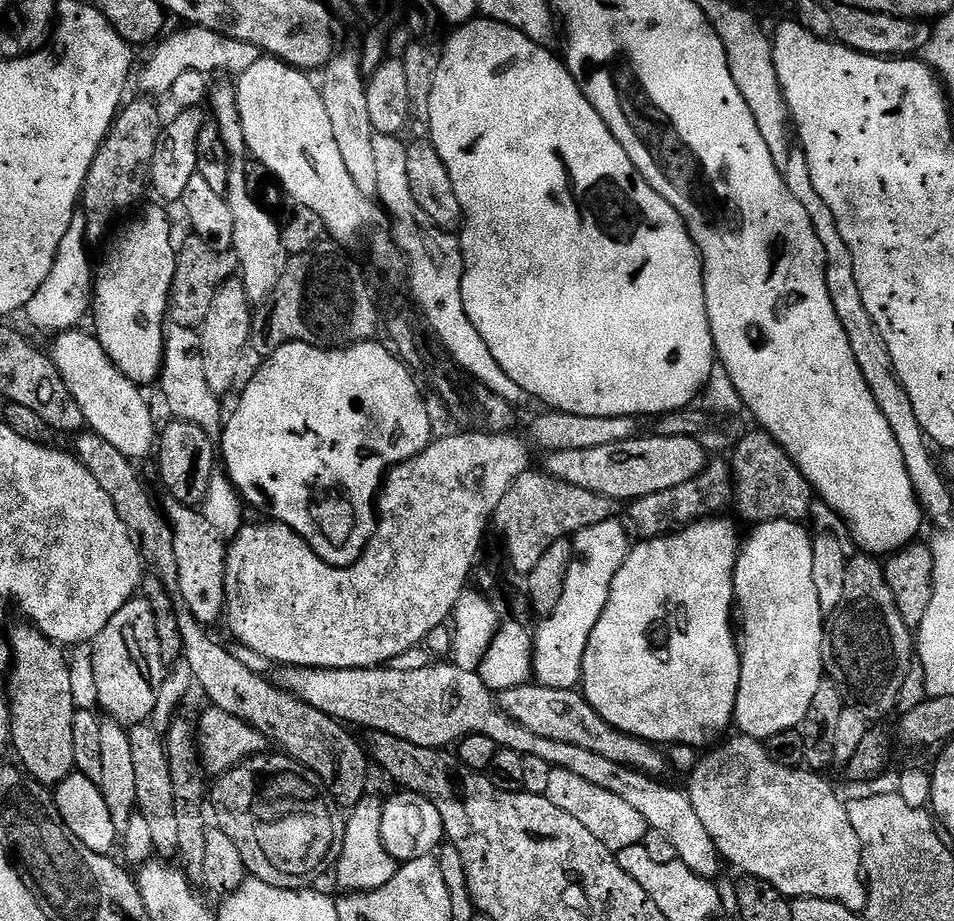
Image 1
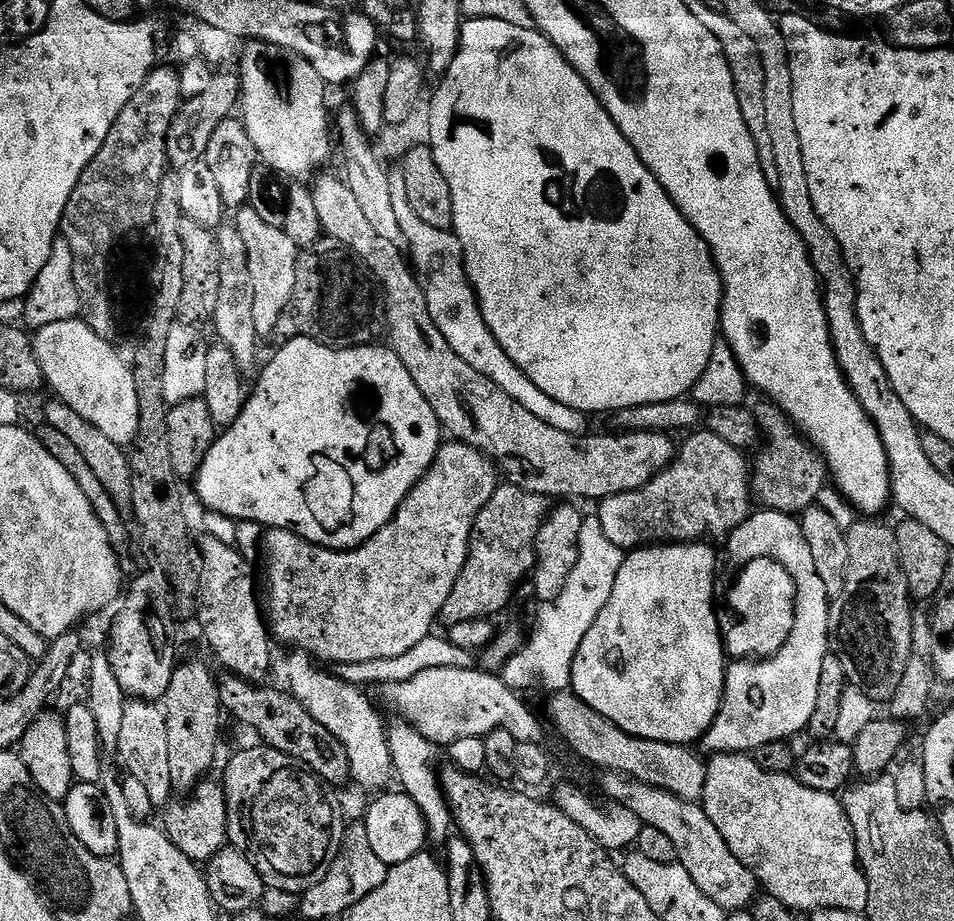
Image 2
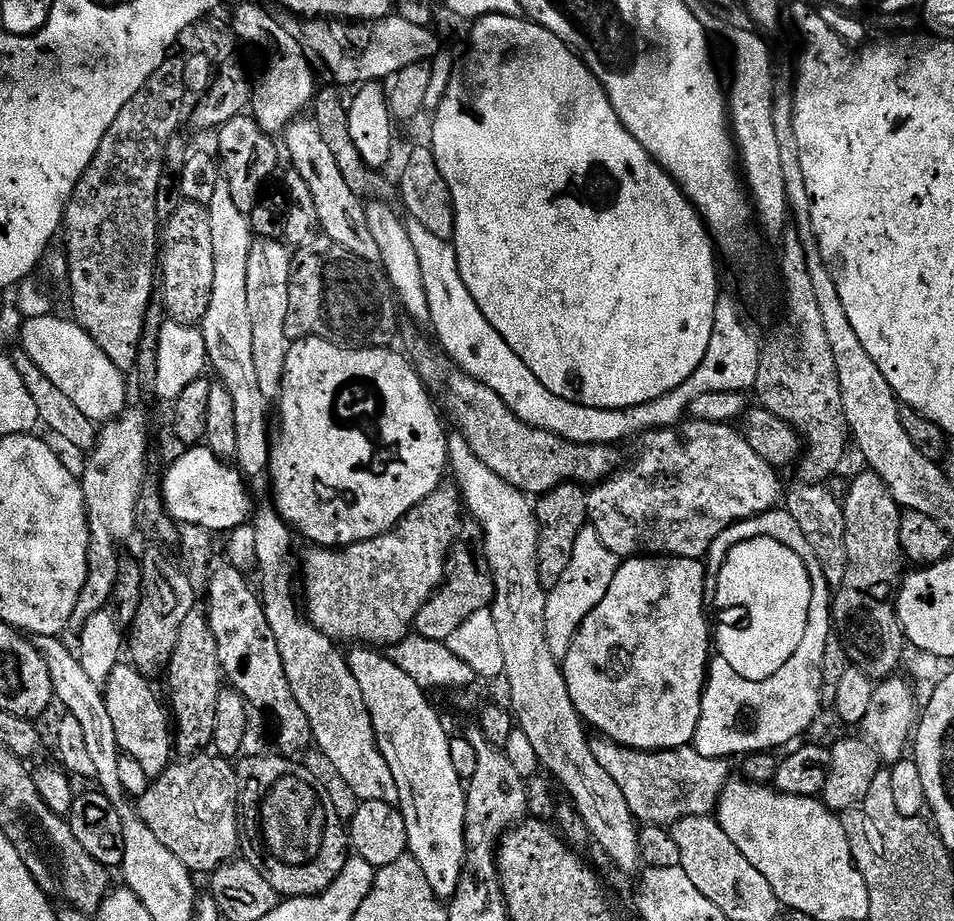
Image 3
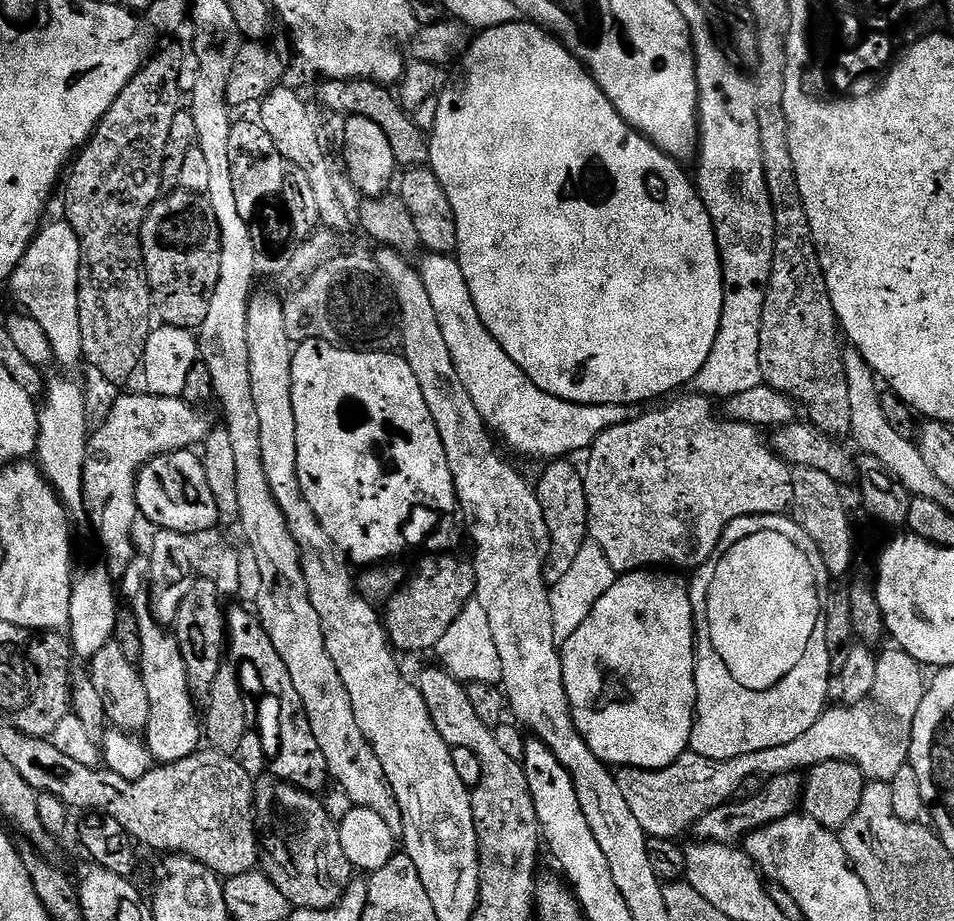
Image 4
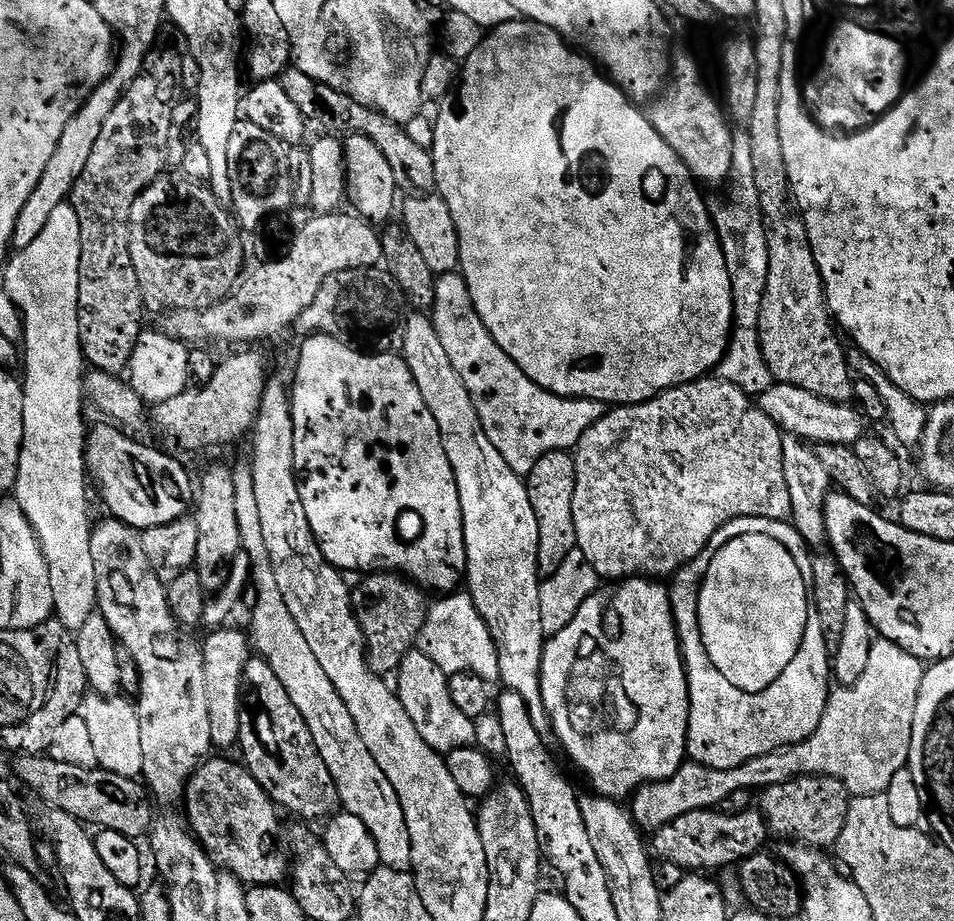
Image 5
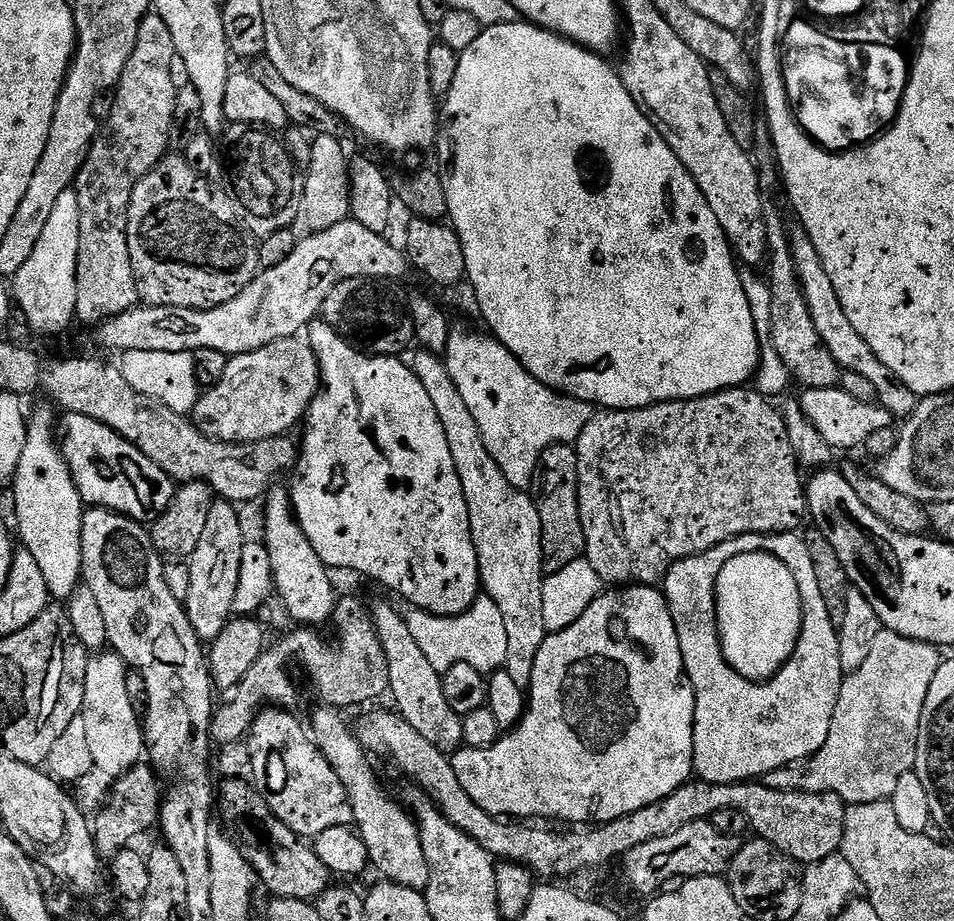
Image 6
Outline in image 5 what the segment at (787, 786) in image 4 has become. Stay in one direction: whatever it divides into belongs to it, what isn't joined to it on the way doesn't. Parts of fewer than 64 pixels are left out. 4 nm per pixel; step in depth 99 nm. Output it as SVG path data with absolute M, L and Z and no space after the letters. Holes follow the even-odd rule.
M755 807L748 808L745 812L739 812L731 816L719 810L703 808L694 810L690 814L682 814L682 818L674 818L666 826L655 829L653 840L650 840L650 852L657 861L669 860L692 874L700 874L704 868L726 868L730 864L739 865L741 862L750 859L755 852L765 847L764 836L766 837L766 825L764 813Z

